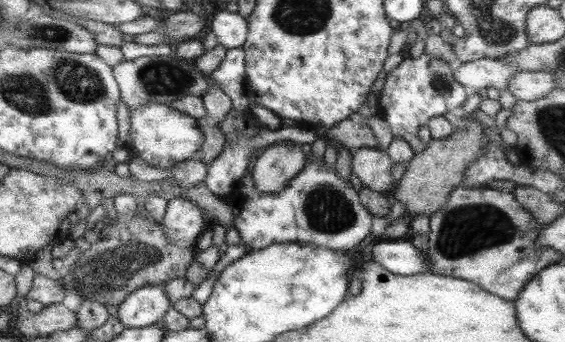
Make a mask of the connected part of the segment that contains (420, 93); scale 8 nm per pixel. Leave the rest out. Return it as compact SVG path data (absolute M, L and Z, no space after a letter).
M422 52L416 58L405 55L403 60L385 76L383 87L376 93L378 113L388 124L392 138L402 138L410 144L414 154L420 153L426 143L418 139L420 125L446 112L458 112L467 99L467 89L454 79L453 66L448 62Z

